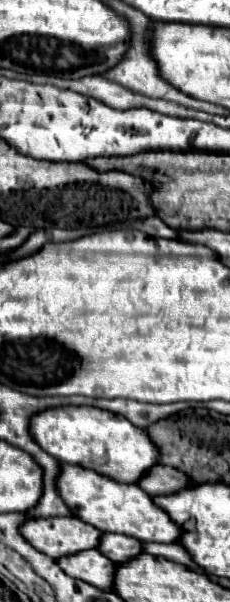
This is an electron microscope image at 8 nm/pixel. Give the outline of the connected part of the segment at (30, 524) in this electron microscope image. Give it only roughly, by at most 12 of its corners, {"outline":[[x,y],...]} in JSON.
{"outline":[[77,516],[27,518],[23,538],[51,558],[95,548]]}

